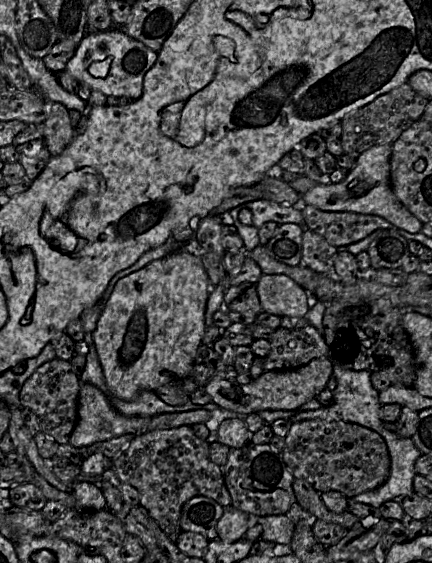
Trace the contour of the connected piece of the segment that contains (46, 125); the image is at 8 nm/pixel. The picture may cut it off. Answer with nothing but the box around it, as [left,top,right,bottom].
[42,103,75,157]

